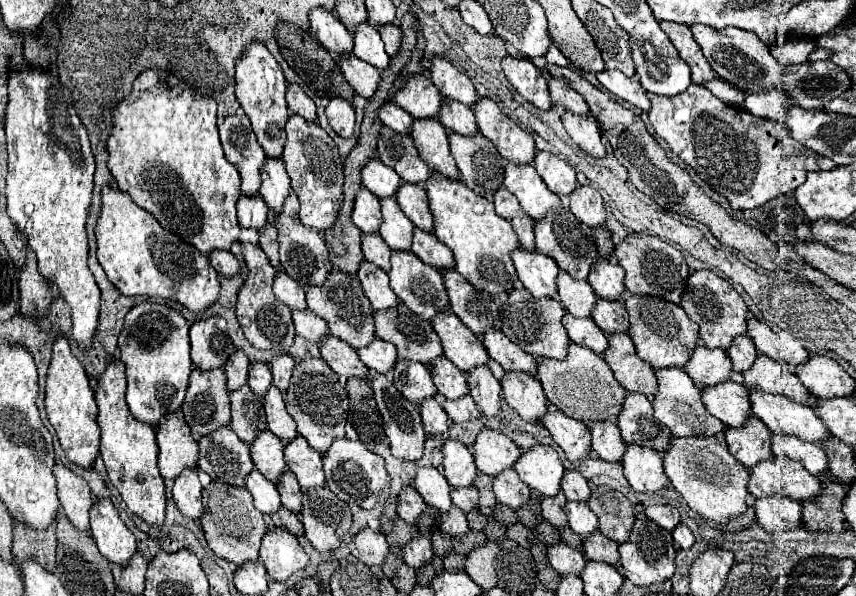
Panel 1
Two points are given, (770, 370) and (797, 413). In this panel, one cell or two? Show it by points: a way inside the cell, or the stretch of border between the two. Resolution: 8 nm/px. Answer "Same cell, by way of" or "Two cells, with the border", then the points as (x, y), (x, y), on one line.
Two cells, with the border (748, 389), (757, 389), (758, 391), (765, 392), (765, 394), (778, 394), (781, 396), (786, 396), (791, 400), (797, 401), (799, 404), (809, 405)

